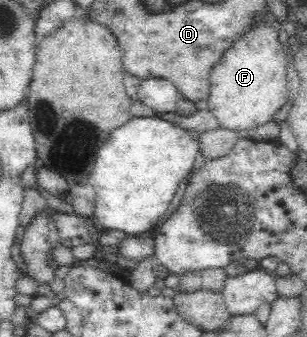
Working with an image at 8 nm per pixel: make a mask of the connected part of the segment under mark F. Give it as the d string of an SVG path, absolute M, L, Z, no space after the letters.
M261 22L248 33L244 33L234 49L228 49L221 58L222 65L215 65L209 75L208 111L224 129L248 131L272 120L287 101L288 83L286 69L289 60L283 40L277 37L276 29L270 22Z

